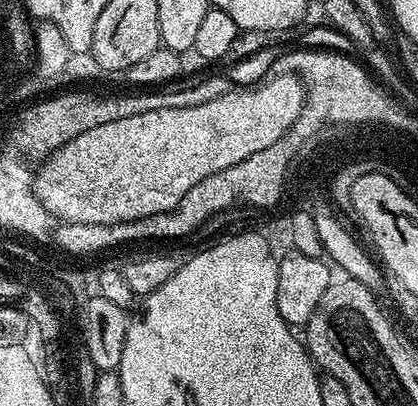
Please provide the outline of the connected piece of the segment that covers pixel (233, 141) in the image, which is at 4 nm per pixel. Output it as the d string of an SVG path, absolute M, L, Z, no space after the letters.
M287 71L281 74L281 77L269 76L255 87L240 87L209 101L134 114L82 131L82 135L49 153L35 170L36 198L61 223L69 221L72 225L82 225L78 227L126 224L175 209L194 183L202 183L206 175L226 171L226 167L234 167L234 163L250 159L250 155L257 151L266 151L266 147L278 143L278 139L292 130L292 124L304 110L306 90L299 77Z

